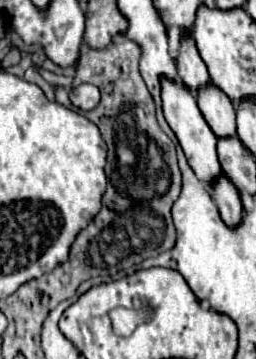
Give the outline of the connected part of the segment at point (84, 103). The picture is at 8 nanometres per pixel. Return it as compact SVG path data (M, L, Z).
M85 83L85 85L75 87L75 89L71 91L69 99L71 99L71 103L73 103L75 107L79 107L79 109L83 109L83 111L91 111L91 109L95 109L95 107L99 105L101 93L99 93L99 89L97 89L95 85Z

